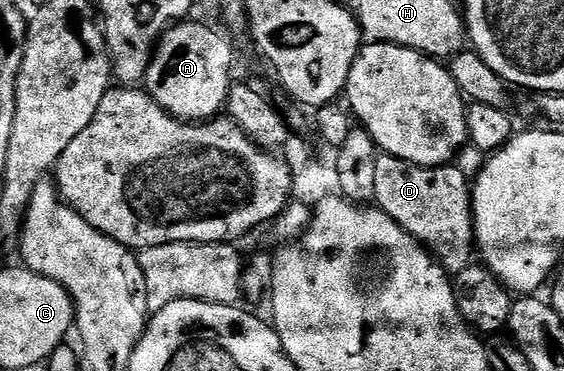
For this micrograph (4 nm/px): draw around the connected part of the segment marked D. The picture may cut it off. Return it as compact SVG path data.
M378 154L375 161L375 197L373 203L391 221L395 221L407 234L415 237L426 251L445 268L450 276L457 276L475 259L475 236L473 234L473 197L471 183L456 165L444 167L420 167L403 161L394 155Z

